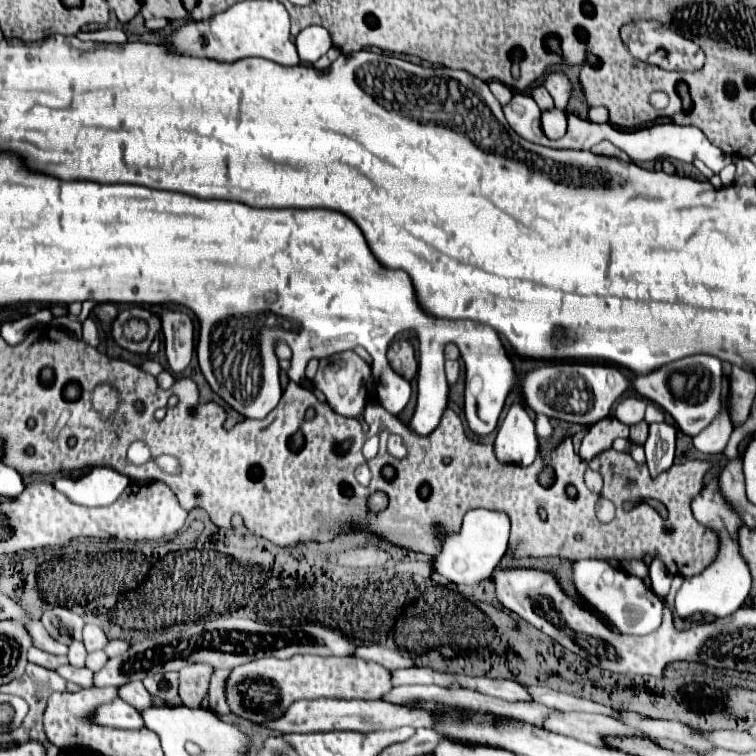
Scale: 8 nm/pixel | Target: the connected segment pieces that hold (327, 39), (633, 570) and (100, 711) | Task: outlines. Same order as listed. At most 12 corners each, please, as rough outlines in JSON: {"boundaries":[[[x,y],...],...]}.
{"boundaries":[[[319,26],[297,36],[301,62],[313,64],[333,46],[331,36]],[[643,560],[621,562],[629,574],[645,578],[649,568]],[[121,698],[99,706],[95,720],[103,726],[141,730],[141,712]]]}

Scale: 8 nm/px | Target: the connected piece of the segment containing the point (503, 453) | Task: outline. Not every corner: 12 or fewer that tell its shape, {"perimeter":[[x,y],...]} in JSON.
{"perimeter":[[513,402],[495,440],[497,460],[529,466],[539,450],[533,418]]}

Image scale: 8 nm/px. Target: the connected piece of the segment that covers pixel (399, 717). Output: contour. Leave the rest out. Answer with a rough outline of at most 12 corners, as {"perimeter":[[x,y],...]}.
{"perimeter":[[297,700],[283,734],[435,728],[427,710],[383,700]]}

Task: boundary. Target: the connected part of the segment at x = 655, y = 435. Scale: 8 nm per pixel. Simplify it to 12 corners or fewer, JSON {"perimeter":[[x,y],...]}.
{"perimeter":[[649,426],[645,456],[651,476],[675,458],[675,426]]}

